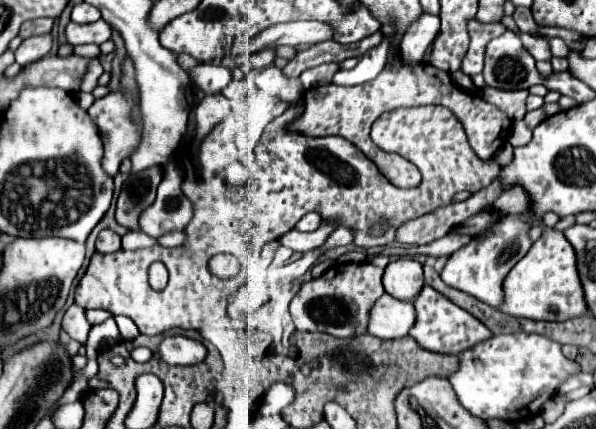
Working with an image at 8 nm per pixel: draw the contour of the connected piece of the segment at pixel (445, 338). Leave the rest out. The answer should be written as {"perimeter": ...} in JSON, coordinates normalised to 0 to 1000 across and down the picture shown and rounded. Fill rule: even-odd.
{"perimeter":[[[718,664],[698,692],[695,716],[698,716],[698,753],[695,753],[695,767],[688,772],[688,781],[718,818],[748,823],[748,828],[772,828],[782,814],[815,795],[826,781],[826,772],[815,758],[802,753],[795,734],[782,730],[775,716],[762,711],[758,702],[742,692],[742,683],[735,683],[732,674],[725,674]]]}

